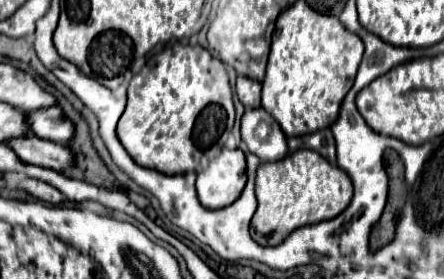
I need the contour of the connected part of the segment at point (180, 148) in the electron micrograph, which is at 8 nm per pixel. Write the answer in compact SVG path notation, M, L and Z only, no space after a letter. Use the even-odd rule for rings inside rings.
M189 37L177 39L181 43L173 43L165 47L161 53L153 55L145 67L131 79L127 93L127 109L117 125L117 135L127 153L147 167L161 173L187 173L195 171L201 163L203 153L219 141L219 137L229 131L235 123L235 107L233 93L229 87L229 75L225 71L223 61L215 59L209 49L201 45L183 45L189 43Z

